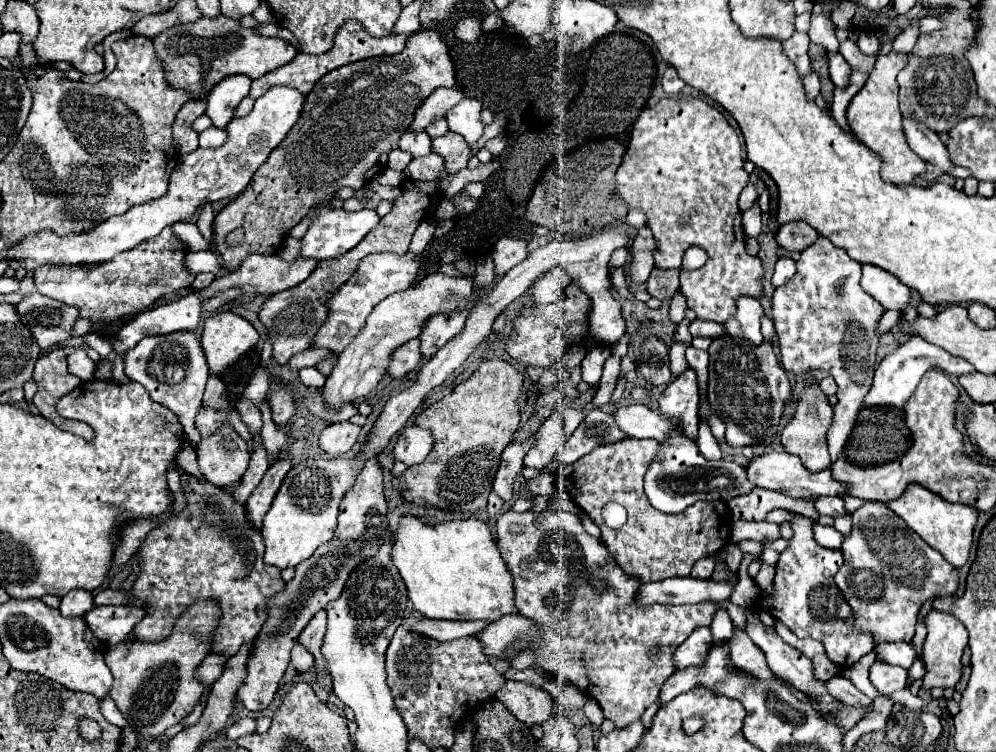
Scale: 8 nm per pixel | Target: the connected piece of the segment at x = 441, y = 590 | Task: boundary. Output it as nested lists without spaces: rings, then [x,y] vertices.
[[[401,516],[391,562],[407,586],[413,608],[425,618],[499,620],[503,614],[517,612],[513,604],[513,578],[487,524],[477,518],[443,520],[431,526],[419,516]]]

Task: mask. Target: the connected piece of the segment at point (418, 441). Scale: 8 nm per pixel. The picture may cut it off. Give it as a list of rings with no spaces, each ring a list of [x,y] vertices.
[[[409,426],[403,430],[399,436],[397,444],[393,446],[393,456],[395,460],[401,460],[407,466],[415,466],[425,460],[425,456],[433,448],[433,436],[431,432],[419,428],[419,426]]]

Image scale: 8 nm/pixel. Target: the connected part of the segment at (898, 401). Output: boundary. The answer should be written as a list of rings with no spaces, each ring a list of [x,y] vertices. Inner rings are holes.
[[[913,336],[913,338],[909,338],[905,344],[897,346],[891,354],[887,354],[881,360],[881,364],[875,370],[873,386],[871,386],[869,394],[865,396],[865,400],[863,400],[863,406],[895,406],[895,408],[903,408],[907,404],[907,400],[913,396],[919,380],[931,368],[949,370],[949,374],[955,374],[955,376],[975,372],[975,368],[967,360],[961,360],[959,356],[951,356],[943,348],[937,348],[937,346],[929,344],[927,340],[923,340],[919,336]]]

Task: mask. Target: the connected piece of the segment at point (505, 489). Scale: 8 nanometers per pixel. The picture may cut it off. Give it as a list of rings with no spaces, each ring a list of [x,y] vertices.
[[[531,432],[523,442],[513,442],[509,448],[505,448],[499,464],[499,472],[495,476],[495,486],[493,490],[507,502],[513,498],[513,482],[517,474],[523,470],[523,458],[527,452],[533,448],[537,440],[537,432]]]

